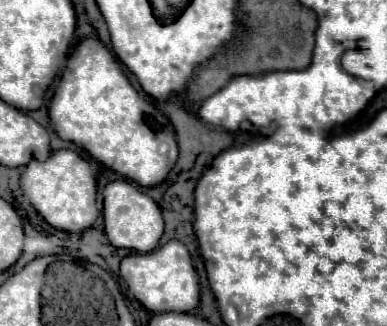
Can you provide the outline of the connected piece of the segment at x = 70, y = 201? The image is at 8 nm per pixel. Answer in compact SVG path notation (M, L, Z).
M58 150L44 162L32 160L20 178L20 186L24 196L52 228L66 232L84 232L100 215L96 178L90 164L76 150Z

